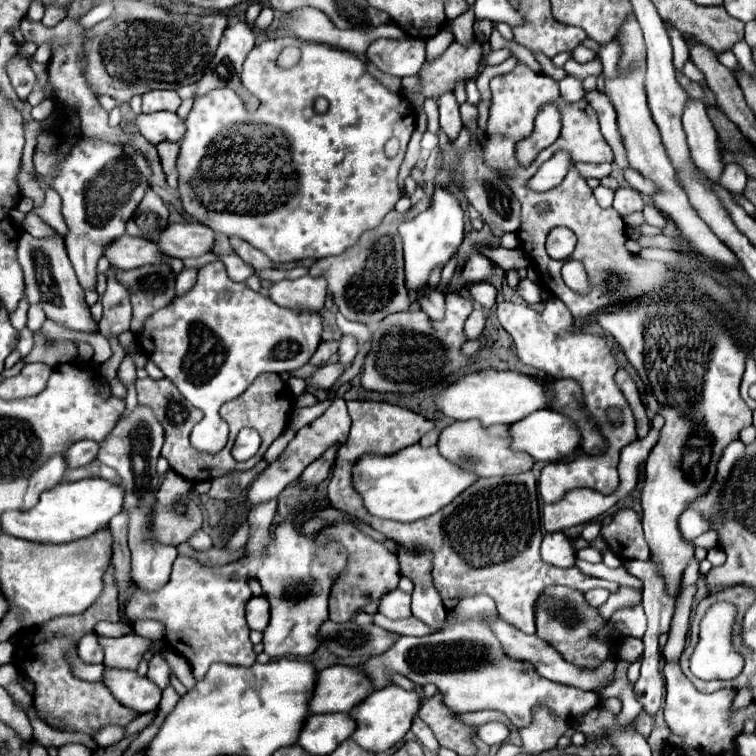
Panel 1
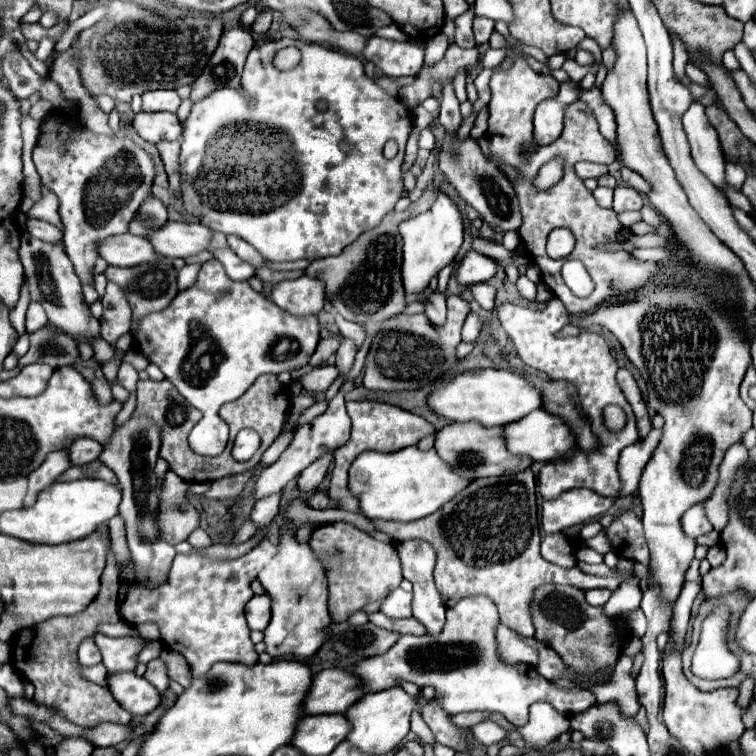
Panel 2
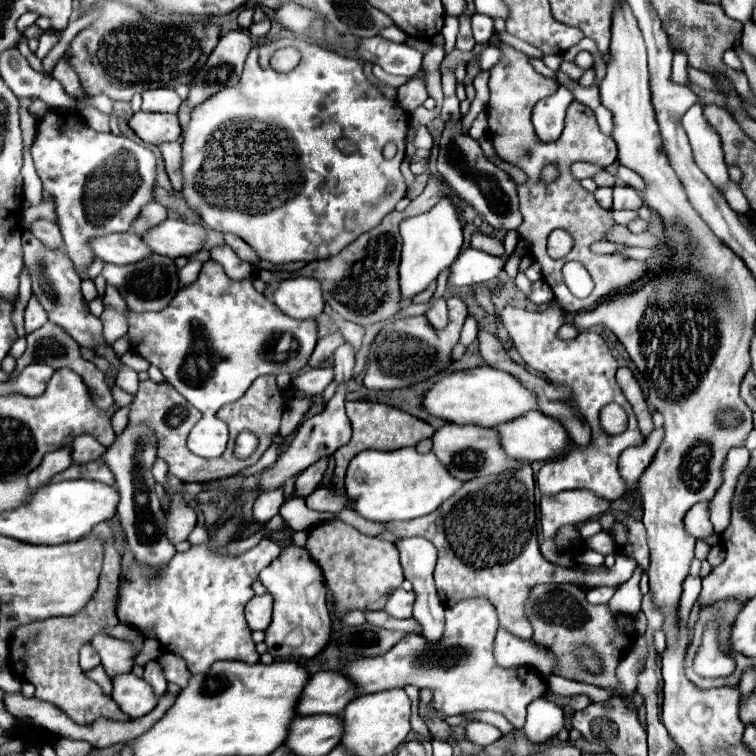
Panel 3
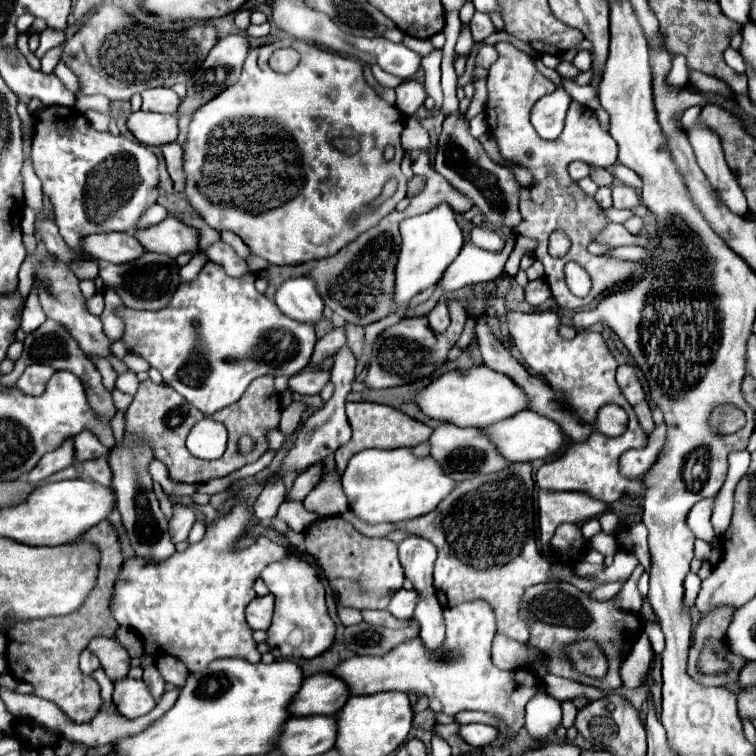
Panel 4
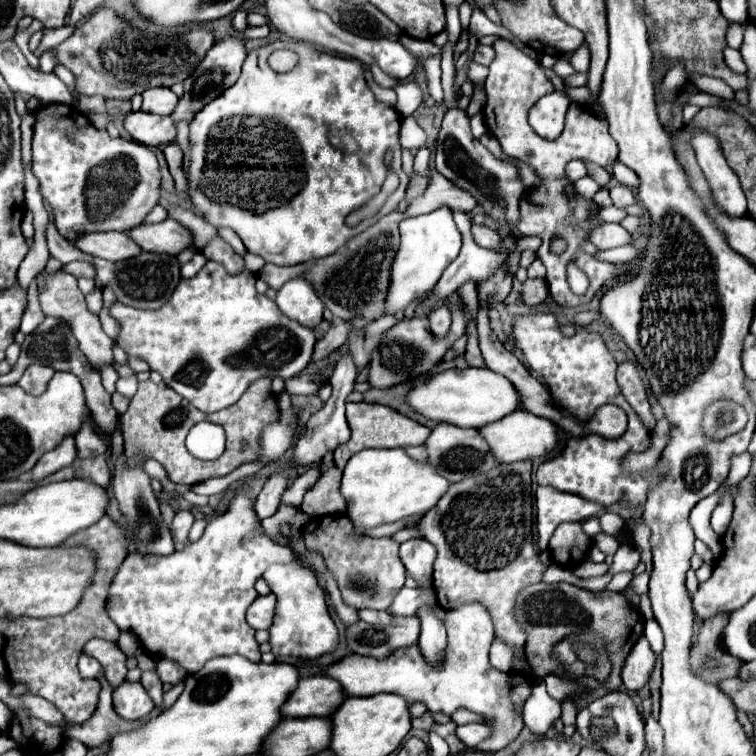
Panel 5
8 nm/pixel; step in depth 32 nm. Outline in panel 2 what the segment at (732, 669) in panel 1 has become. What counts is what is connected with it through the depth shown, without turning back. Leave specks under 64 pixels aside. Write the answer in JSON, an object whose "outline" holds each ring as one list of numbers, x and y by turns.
{"outline":[[726,606,714,608,714,612,704,620,700,644,692,658,692,672,696,676,700,676,700,678,730,678,738,670,740,660,726,648,726,640,724,640,726,626,728,626,728,608]]}

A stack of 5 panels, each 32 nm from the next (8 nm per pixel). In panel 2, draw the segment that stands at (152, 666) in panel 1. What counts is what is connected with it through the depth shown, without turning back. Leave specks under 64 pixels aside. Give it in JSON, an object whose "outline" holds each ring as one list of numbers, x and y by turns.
{"outline":[[156,658,156,660,150,660,150,662,148,662,148,668,146,668,144,678,146,678,152,686,156,686,156,690,158,690,160,694,164,694,164,692,168,690,166,666,164,666,164,662,162,662,160,658]]}

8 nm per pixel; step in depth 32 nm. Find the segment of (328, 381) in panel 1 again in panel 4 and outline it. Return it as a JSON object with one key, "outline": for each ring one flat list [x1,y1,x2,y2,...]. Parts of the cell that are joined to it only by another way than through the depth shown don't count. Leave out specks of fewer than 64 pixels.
{"outline":[[314,370,300,372,288,380,288,390,294,394,318,394,330,380,330,372]]}

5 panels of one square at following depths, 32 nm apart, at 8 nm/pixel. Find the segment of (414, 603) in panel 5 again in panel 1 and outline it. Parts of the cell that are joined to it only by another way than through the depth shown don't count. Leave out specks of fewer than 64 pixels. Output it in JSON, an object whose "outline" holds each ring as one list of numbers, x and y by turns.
{"outline":[[396,588,392,592,388,592,380,606,378,606,378,612,392,618,392,620,398,620,398,618,408,618,410,616,410,594]]}

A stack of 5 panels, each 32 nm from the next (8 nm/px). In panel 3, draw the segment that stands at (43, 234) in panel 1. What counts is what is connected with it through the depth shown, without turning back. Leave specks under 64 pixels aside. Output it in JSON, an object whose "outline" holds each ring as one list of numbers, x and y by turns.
{"outline":[[36,220,36,222,32,224,32,234,34,234,42,244,46,244,48,248,64,252,64,240,62,240,62,236,60,236,60,230,58,230,58,224,56,224,56,222]]}

